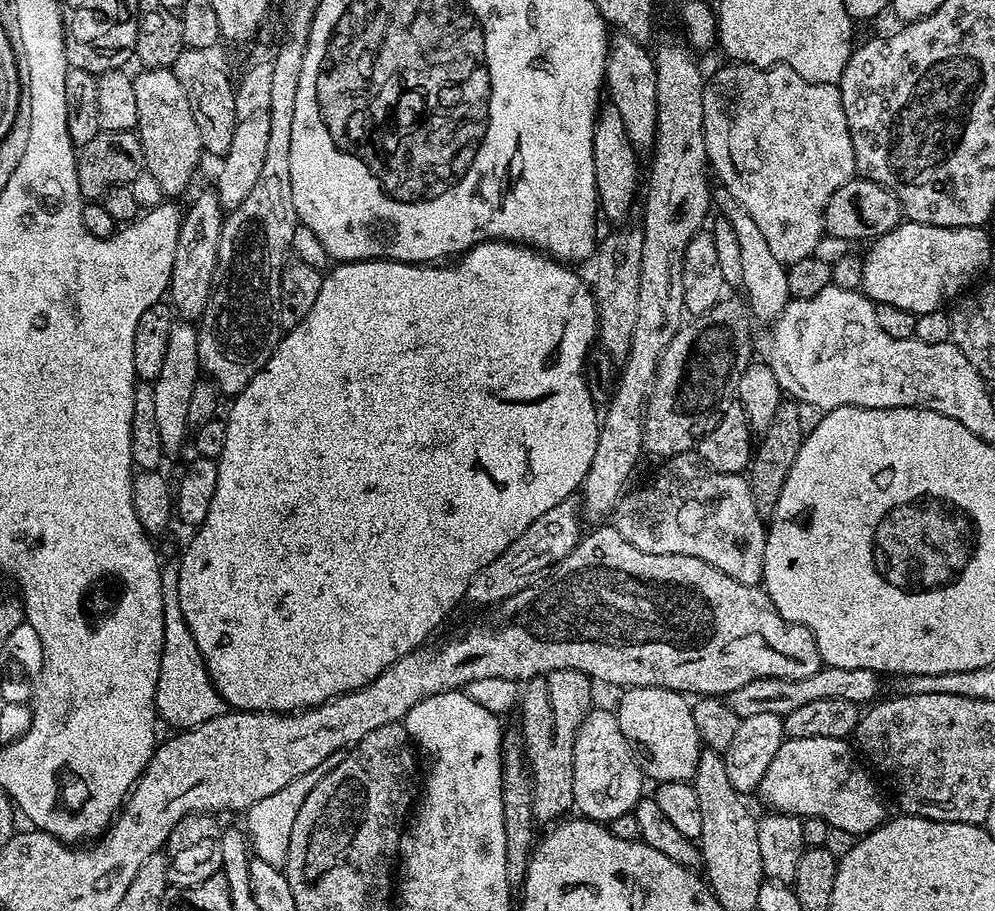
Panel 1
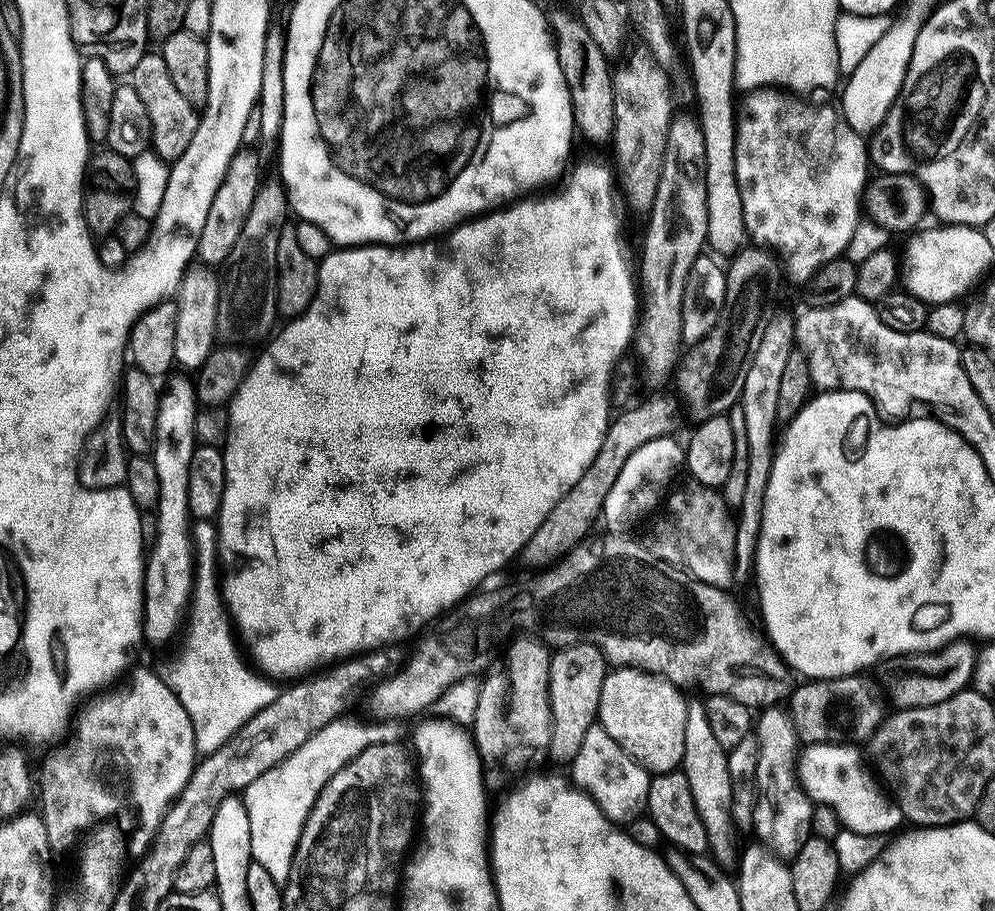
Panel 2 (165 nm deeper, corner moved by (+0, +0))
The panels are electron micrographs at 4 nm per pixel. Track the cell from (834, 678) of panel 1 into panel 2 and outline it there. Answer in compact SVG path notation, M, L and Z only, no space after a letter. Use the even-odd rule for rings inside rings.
M961 638L952 640L934 652L917 652L887 661L884 684L888 687L889 698L896 703L895 707L903 710L934 706L965 691L972 684L972 676L976 673L978 648L972 644L975 643L971 639Z

